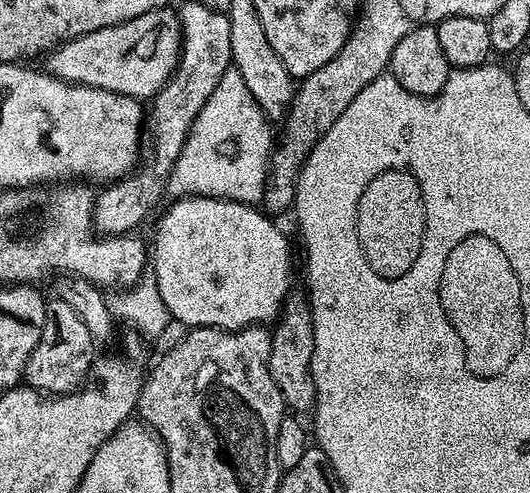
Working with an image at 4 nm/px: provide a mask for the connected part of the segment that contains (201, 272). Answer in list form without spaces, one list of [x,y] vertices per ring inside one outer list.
[[[186,196],[176,199],[174,206],[157,222],[157,235],[151,242],[151,278],[157,283],[159,296],[167,308],[170,319],[174,323],[182,322],[185,328],[198,326],[213,326],[216,330],[245,330],[248,326],[269,324],[280,314],[285,299],[291,293],[289,285],[293,282],[293,254],[289,251],[289,242],[285,234],[276,226],[274,219],[268,213],[262,212],[257,206],[248,206],[242,202],[232,202],[226,198],[194,198]]]

